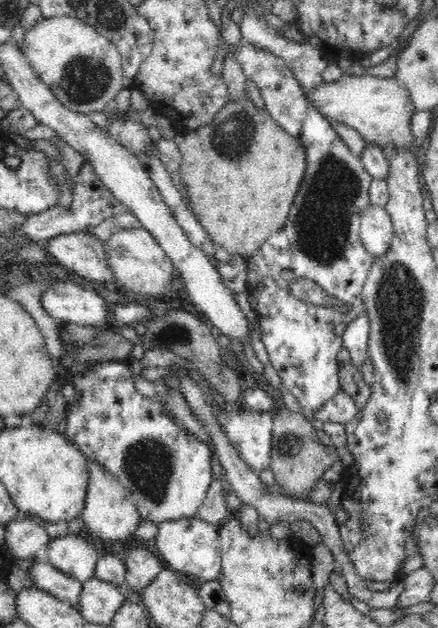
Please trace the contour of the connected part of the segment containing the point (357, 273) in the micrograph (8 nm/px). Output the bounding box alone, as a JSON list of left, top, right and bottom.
[233,37,375,448]

